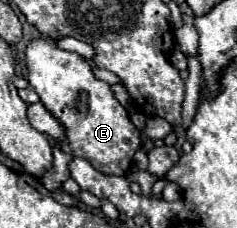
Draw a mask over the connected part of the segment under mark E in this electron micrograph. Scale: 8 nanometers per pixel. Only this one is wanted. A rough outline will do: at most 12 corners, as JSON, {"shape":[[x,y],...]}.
{"shape":[[41,37],[29,87],[63,151],[125,177],[141,133],[91,63]]}

